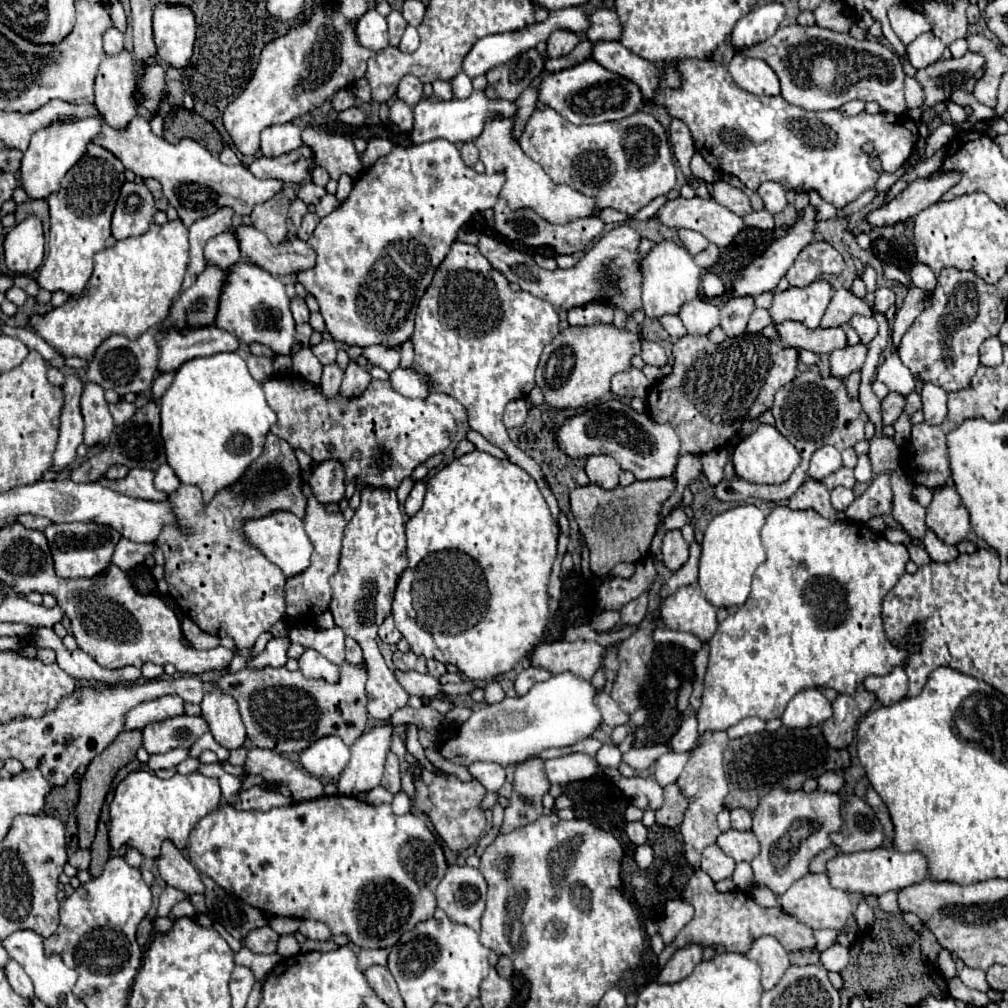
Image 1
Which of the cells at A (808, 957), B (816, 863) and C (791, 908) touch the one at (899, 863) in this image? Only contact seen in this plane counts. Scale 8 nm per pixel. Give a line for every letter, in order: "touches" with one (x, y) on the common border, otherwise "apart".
A: apart
B: touches (829, 859)
C: touches (835, 887)

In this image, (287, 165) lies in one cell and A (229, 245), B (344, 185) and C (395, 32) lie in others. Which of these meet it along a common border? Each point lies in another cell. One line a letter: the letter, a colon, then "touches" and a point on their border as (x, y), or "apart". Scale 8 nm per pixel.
A: apart
B: apart
C: apart

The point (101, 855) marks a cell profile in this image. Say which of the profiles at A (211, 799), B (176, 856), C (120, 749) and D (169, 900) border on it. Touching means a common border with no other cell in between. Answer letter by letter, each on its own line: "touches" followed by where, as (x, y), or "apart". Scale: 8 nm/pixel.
A: touches (108, 833)
B: apart
C: touches (96, 831)
D: apart

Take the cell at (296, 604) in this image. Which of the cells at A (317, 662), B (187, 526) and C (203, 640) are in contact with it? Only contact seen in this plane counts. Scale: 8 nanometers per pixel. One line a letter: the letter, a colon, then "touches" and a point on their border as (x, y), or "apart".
A: apart
B: touches (305, 498)
C: apart

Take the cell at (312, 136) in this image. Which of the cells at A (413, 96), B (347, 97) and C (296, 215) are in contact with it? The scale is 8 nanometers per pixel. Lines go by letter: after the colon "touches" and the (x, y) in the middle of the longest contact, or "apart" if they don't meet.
A: apart
B: apart
C: apart

